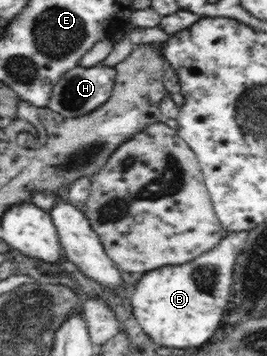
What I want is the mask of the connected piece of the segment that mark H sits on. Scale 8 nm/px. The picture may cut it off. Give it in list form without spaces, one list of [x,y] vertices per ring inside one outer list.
[[[74,67],[64,73],[52,89],[48,108],[66,119],[90,115],[112,97],[115,67]]]

